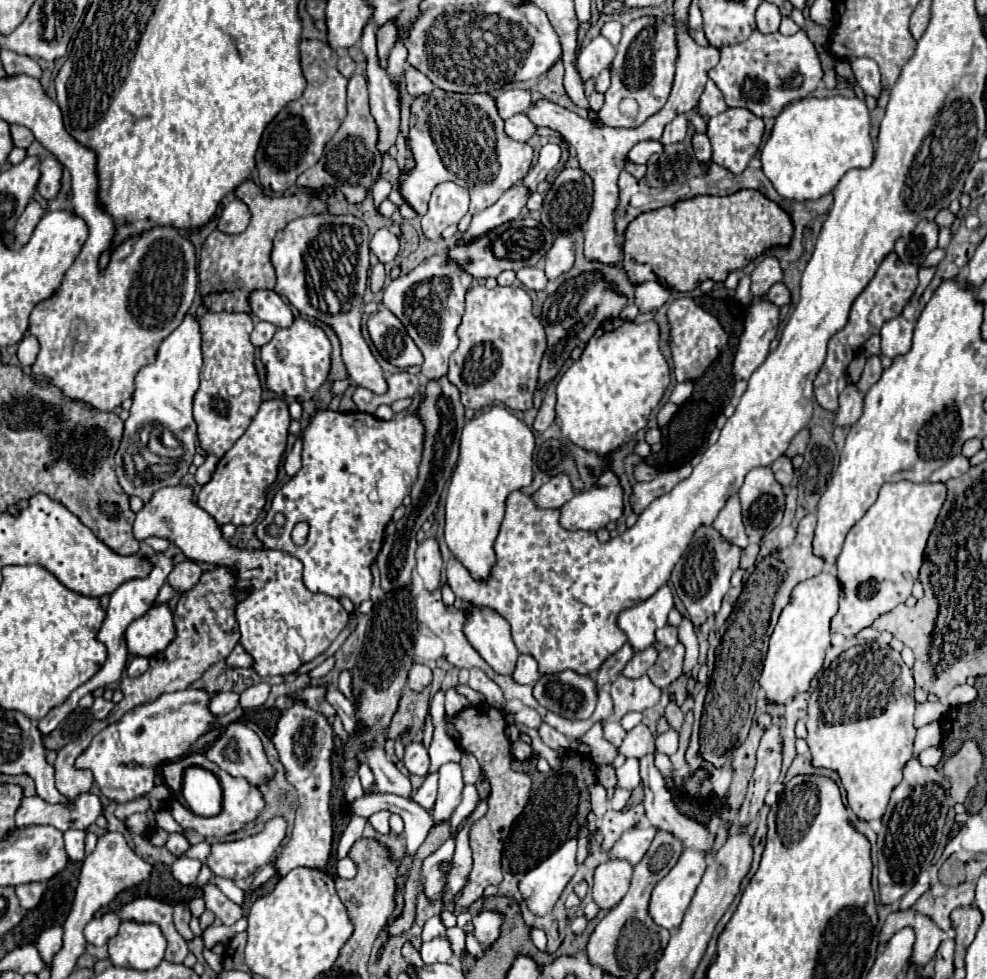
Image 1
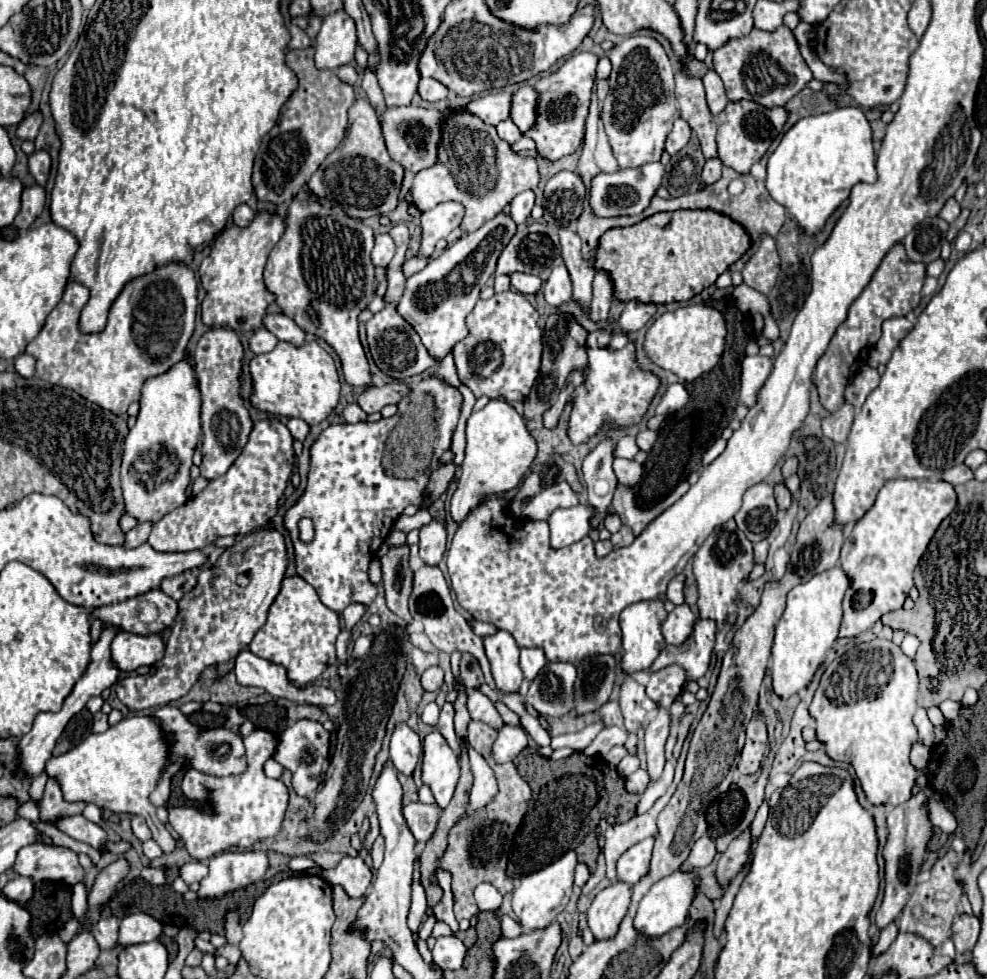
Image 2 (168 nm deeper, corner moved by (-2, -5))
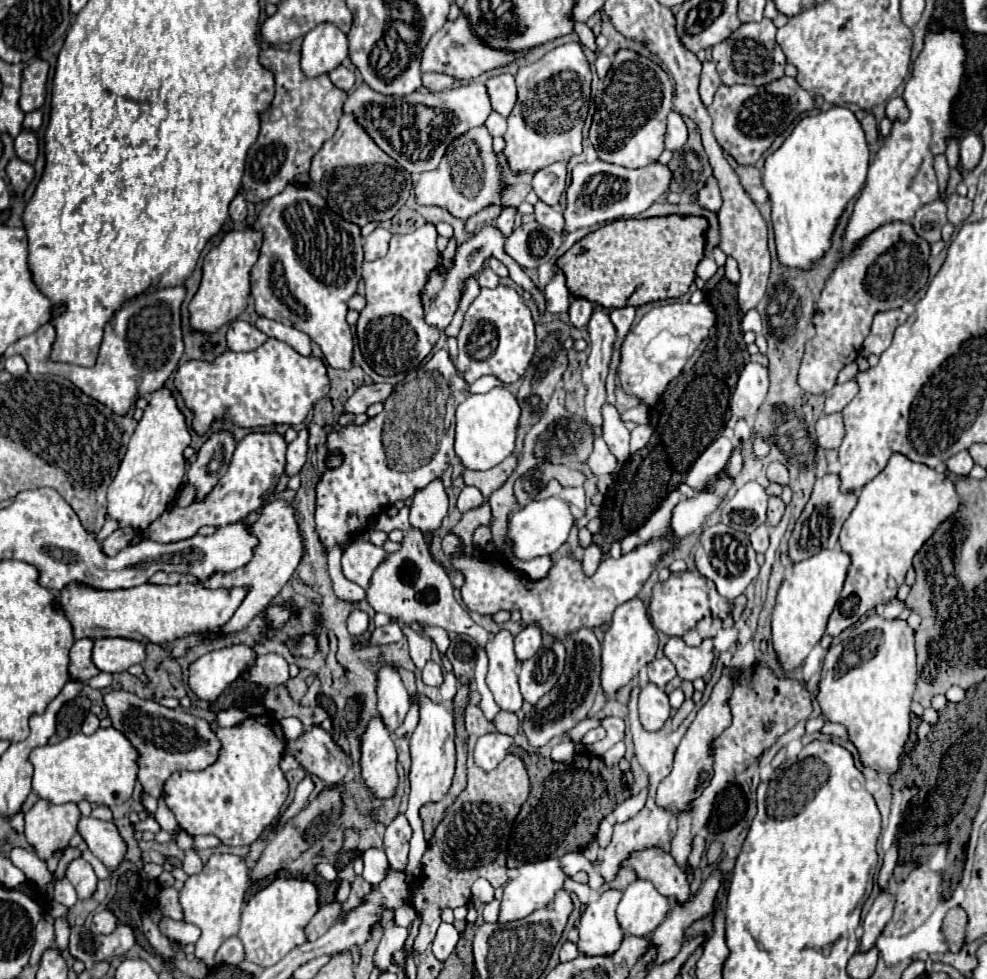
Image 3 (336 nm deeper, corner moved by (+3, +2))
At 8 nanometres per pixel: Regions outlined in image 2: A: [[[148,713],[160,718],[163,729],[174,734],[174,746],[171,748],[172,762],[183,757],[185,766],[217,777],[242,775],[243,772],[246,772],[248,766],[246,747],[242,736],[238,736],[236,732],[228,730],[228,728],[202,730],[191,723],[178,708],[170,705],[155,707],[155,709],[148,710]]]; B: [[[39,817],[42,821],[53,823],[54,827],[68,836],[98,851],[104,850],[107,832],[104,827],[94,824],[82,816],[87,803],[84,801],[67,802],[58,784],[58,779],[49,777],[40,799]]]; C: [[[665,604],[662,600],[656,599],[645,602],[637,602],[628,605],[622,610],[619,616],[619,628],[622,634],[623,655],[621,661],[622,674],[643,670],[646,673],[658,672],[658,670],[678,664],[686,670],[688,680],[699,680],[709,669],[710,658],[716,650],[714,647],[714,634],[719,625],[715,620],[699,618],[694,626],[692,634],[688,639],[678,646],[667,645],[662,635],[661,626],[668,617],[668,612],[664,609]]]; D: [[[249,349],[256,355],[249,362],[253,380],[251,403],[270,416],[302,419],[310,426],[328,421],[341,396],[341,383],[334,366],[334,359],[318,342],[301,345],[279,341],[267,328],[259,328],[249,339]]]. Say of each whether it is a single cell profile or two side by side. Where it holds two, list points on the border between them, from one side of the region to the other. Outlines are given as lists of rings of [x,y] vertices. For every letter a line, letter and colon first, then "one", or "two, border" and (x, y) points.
A: one
B: two, border (81, 814), (61, 815), (53, 823)
C: two, border (666, 644), (658, 652), (653, 662), (644, 670)
D: two, border (278, 340), (272, 349), (256, 355)

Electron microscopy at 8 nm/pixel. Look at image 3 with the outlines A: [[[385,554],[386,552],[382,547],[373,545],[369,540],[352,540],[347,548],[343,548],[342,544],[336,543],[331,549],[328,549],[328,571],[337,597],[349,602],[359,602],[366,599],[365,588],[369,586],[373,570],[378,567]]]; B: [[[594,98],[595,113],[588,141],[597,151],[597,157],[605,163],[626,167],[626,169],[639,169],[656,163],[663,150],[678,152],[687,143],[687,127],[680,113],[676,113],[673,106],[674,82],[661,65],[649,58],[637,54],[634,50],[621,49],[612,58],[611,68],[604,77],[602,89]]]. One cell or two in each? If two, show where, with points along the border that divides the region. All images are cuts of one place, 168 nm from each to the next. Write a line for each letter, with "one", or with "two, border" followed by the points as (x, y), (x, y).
A: two, border (344, 548), (339, 559), (341, 571), (347, 578), (364, 588)
B: two, border (673, 109), (666, 119), (665, 134), (663, 136), (665, 147)

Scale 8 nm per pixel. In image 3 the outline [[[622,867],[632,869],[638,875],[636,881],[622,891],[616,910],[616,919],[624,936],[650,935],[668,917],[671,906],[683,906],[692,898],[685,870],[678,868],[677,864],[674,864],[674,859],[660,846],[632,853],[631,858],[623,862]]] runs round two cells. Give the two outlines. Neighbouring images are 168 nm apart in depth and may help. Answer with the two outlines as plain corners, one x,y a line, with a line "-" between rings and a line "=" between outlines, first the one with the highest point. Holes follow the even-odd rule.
660,846
632,853
622,867
632,869
640,879
651,881
657,891
669,899
671,906
683,906
692,898
685,870
678,868
=
637,878
622,891
616,919
624,936
645,937
668,917
671,904
651,881

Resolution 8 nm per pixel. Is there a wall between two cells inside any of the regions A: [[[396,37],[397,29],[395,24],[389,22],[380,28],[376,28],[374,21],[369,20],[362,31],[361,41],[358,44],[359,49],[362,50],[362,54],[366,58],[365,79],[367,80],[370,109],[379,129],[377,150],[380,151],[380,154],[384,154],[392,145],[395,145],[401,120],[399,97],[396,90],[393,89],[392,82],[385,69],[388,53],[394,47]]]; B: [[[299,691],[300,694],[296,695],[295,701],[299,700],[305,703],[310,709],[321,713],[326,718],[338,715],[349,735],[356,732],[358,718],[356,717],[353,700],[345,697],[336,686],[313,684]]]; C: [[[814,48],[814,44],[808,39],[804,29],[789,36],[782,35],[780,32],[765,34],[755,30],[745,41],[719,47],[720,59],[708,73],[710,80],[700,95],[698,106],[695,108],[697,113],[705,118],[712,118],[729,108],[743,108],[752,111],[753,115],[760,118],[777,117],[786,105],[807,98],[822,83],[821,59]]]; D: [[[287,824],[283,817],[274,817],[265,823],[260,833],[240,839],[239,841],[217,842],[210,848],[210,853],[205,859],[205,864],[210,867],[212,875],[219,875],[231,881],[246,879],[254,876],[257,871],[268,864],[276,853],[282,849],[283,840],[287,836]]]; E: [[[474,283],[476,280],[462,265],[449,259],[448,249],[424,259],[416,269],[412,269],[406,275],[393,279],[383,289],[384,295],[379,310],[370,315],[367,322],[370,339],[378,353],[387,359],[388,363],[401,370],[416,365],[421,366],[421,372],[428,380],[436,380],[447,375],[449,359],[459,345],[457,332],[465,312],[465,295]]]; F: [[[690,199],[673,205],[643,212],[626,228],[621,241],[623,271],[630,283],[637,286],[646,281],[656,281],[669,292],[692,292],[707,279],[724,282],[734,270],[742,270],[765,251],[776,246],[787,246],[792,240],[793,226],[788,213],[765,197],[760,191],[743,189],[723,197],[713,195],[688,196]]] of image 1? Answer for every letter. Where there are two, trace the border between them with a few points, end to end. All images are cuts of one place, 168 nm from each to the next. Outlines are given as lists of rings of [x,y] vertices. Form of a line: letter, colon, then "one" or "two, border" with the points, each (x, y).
A: two, border (377, 28), (375, 30), (377, 57), (379, 63), (384, 68)
B: two, border (327, 686), (323, 696), (337, 714)
C: two, border (710, 79), (721, 93), (723, 101), (729, 107)
D: one
E: two, border (380, 307), (386, 307), (403, 324), (407, 334), (423, 357), (421, 366)
F: one

